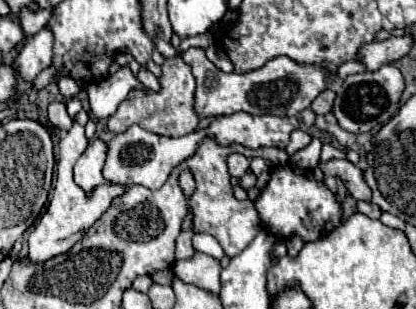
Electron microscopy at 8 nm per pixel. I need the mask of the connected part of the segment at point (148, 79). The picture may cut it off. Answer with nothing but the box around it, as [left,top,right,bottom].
[137,67,160,91]

